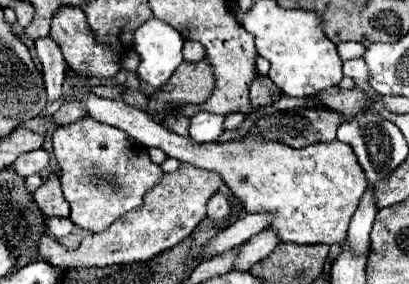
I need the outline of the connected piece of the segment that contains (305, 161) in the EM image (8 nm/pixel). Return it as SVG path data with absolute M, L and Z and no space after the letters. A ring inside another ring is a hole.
M88 94L82 98L82 104L86 106L88 114L104 124L110 124L114 128L124 130L128 136L132 136L136 142L142 146L150 148L160 148L166 152L170 158L176 158L186 164L194 164L212 172L218 172L230 192L242 202L246 212L256 212L256 214L270 214L272 220L268 228L272 228L280 242L290 242L290 244L334 244L342 242L350 224L350 218L354 216L362 194L368 188L366 174L354 154L354 150L348 144L342 144L338 140L332 142L316 142L306 148L286 148L284 144L276 144L270 140L260 140L260 136L248 136L240 142L206 142L206 144L196 144L190 140L190 136L178 136L170 130L166 130L160 122L154 122L150 114L124 104L122 100L108 100L100 98L96 94Z

